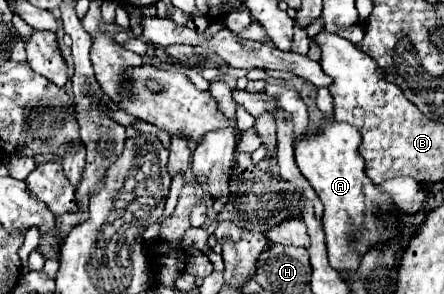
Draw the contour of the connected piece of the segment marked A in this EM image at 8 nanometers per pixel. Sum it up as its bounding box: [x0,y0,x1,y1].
[294,114,398,276]

